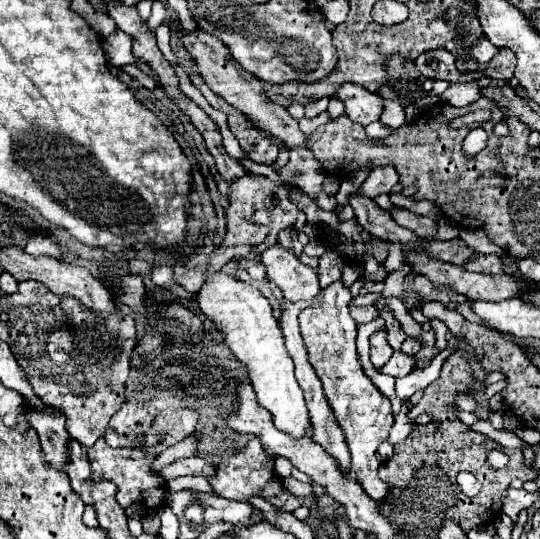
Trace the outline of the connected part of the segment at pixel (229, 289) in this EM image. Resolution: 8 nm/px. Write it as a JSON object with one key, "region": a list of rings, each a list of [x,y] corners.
{"region":[[[210,272],[202,290],[198,292],[198,304],[200,310],[216,324],[216,328],[224,332],[224,340],[234,356],[248,368],[256,398],[274,416],[276,428],[286,430],[292,436],[312,432],[302,388],[294,376],[292,358],[286,352],[284,336],[272,314],[270,302],[262,296],[262,292],[256,286],[240,282],[224,272]]]}

